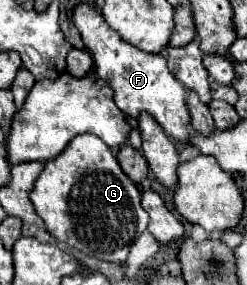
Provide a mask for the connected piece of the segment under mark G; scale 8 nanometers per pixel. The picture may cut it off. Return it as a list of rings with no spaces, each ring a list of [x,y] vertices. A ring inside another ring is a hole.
[[[94,134],[74,136],[70,140],[70,144],[62,150],[62,154],[44,162],[44,170],[34,182],[30,200],[32,200],[38,216],[44,220],[48,232],[54,238],[66,242],[70,248],[74,248],[86,256],[94,256],[98,260],[124,262],[132,244],[148,226],[148,214],[140,206],[140,190],[122,172],[112,150],[102,140],[98,140],[98,136],[94,136]]]

